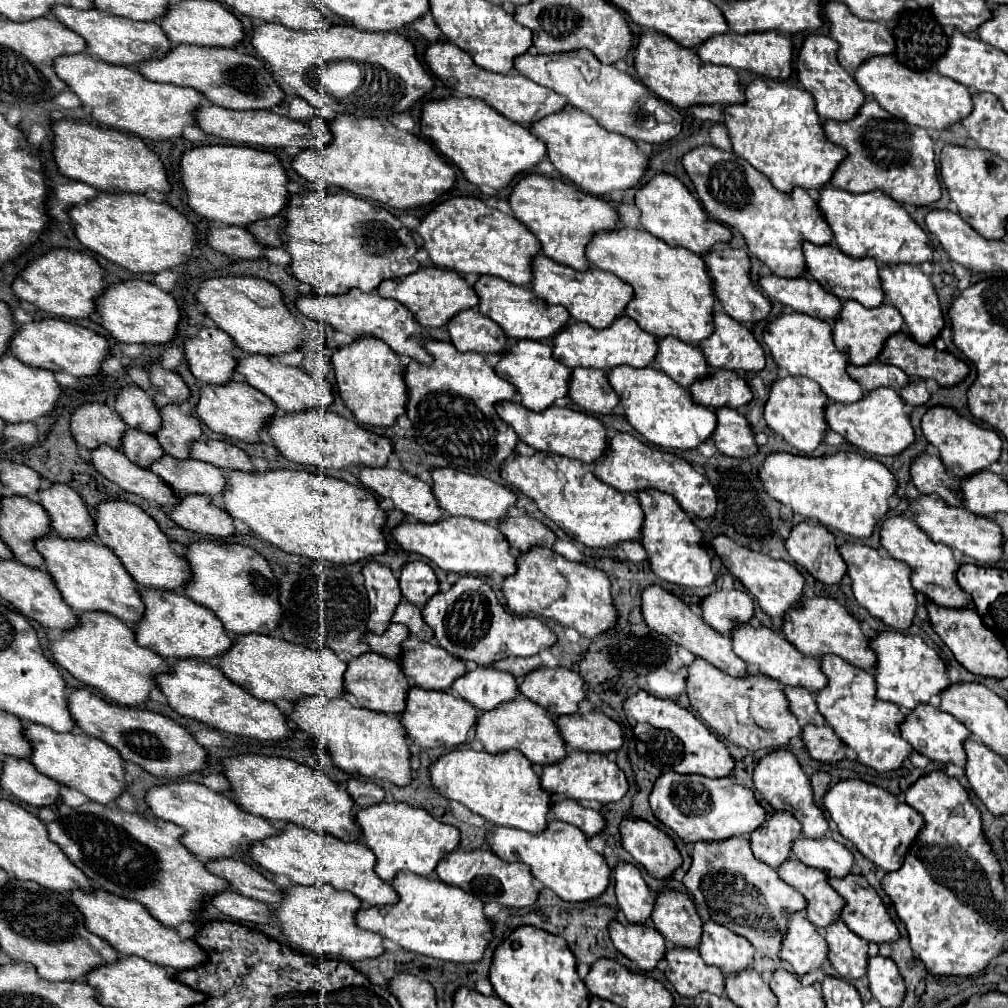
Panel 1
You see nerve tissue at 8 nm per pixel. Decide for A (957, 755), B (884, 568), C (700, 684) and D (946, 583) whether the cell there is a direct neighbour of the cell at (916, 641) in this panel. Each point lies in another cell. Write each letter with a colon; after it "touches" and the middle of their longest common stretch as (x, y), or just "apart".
A: touches (916, 705)
B: touches (895, 629)
C: apart
D: apart

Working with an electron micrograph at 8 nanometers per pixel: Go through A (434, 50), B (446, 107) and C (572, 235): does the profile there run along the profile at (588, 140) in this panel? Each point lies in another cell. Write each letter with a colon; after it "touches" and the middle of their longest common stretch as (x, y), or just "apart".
A: touches (548, 114)
B: touches (538, 139)
C: touches (582, 189)

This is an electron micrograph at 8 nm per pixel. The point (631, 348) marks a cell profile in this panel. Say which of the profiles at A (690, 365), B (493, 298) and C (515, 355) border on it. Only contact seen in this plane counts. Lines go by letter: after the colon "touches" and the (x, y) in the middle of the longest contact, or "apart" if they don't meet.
A: touches (656, 351)
B: touches (558, 330)
C: touches (556, 358)

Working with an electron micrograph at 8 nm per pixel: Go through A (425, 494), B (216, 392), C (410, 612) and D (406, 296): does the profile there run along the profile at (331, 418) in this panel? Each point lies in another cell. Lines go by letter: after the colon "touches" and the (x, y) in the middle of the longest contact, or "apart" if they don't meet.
A: touches (372, 466)
B: touches (269, 419)
C: apart
D: apart

